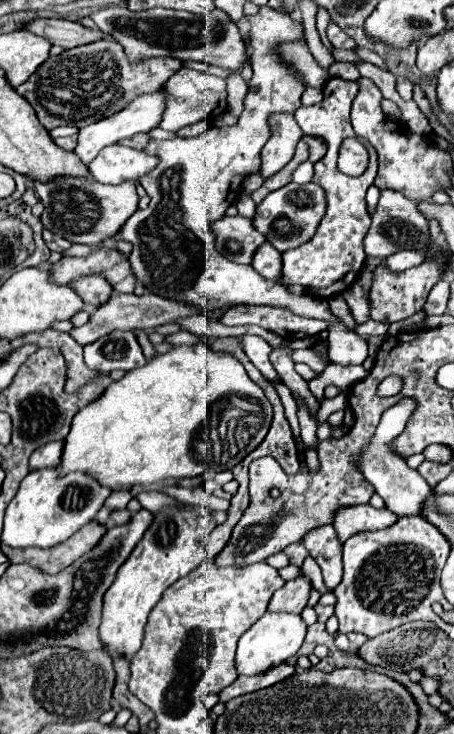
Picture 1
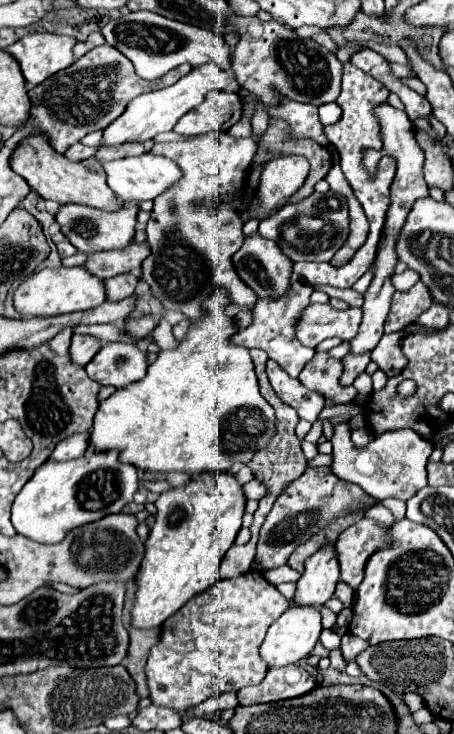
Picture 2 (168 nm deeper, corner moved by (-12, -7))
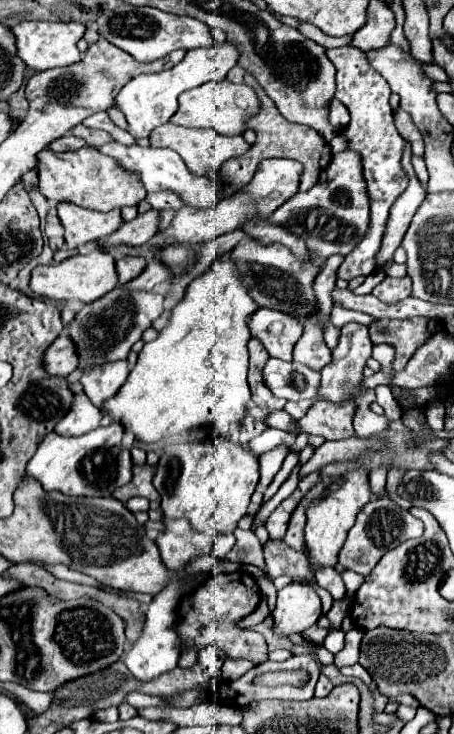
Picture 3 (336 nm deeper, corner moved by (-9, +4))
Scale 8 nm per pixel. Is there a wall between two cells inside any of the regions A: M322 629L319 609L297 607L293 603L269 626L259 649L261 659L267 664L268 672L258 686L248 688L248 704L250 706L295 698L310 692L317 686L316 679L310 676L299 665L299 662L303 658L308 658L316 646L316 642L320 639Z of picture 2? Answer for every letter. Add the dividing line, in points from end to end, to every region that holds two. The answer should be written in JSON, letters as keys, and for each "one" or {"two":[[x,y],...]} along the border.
{"A":{"two":[[298,663],[283,666],[268,669]]}}

